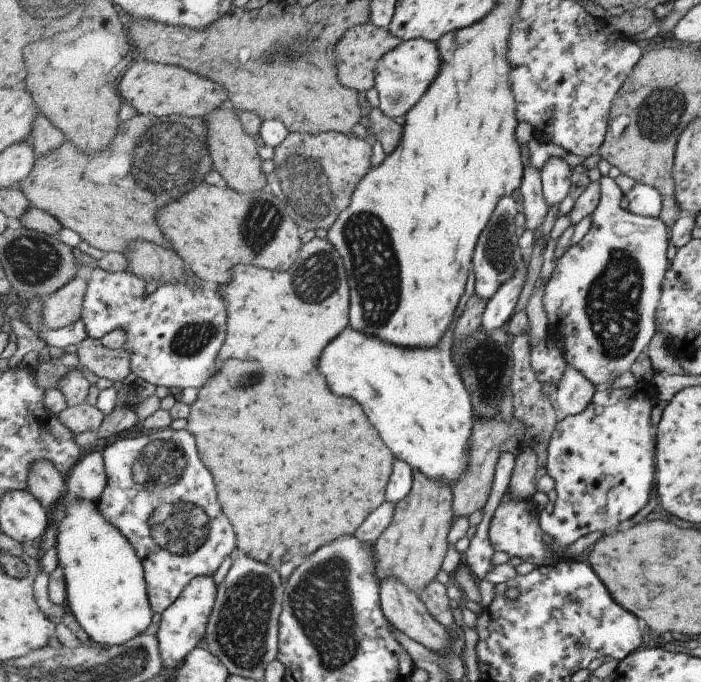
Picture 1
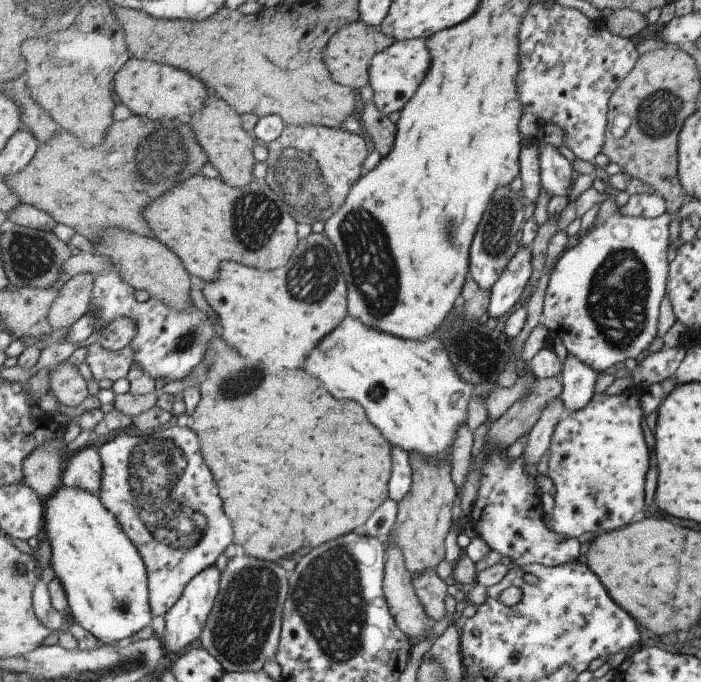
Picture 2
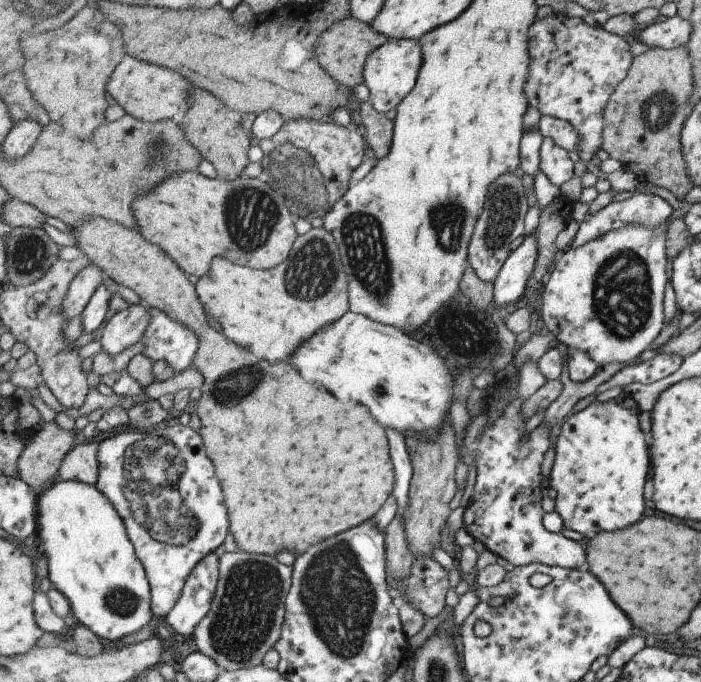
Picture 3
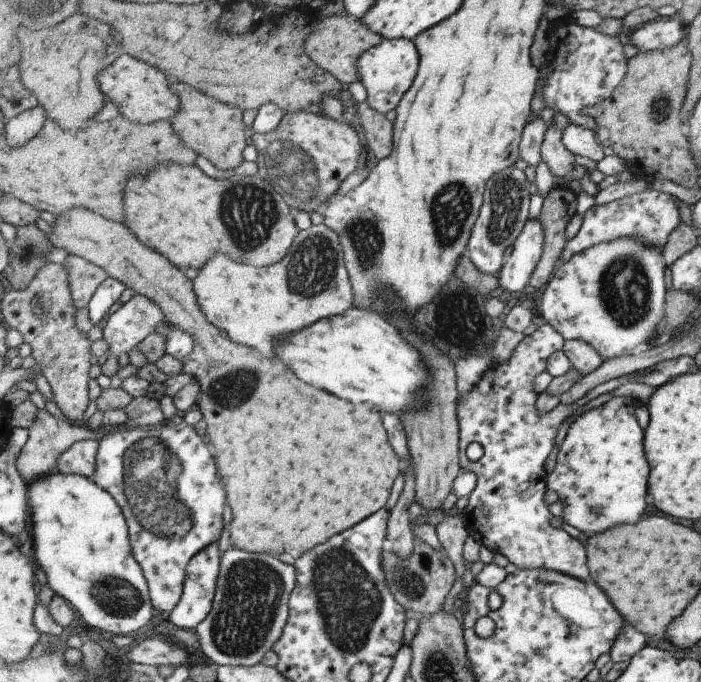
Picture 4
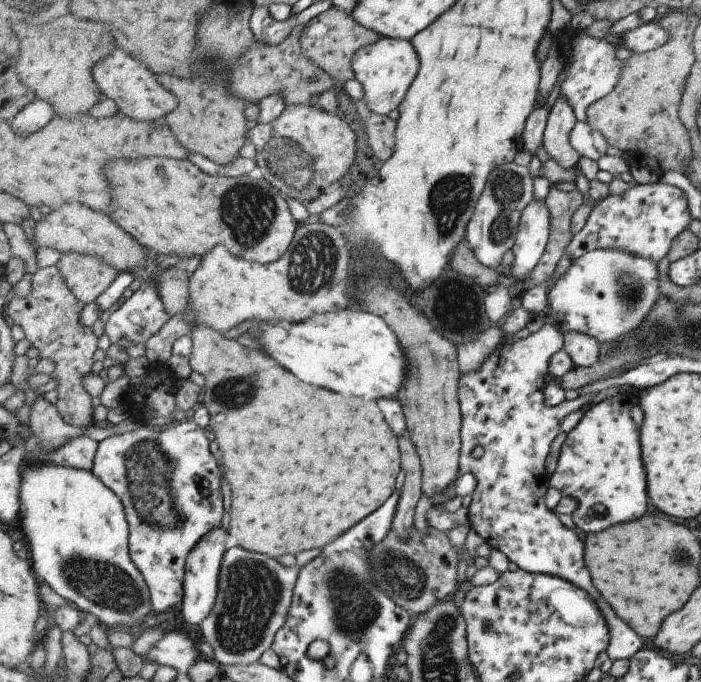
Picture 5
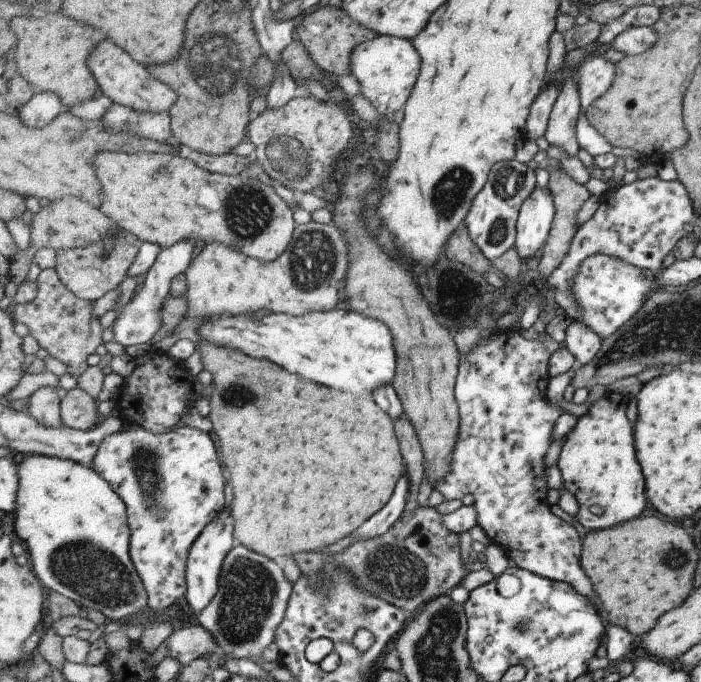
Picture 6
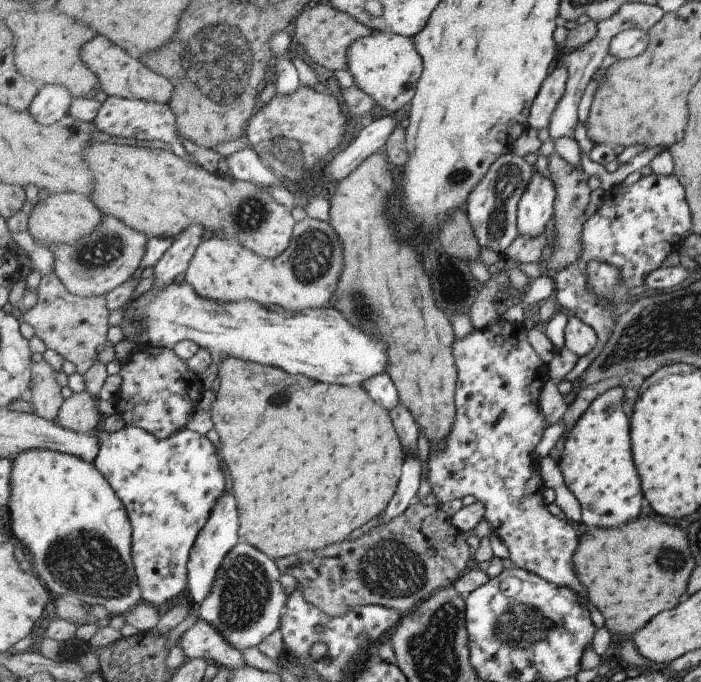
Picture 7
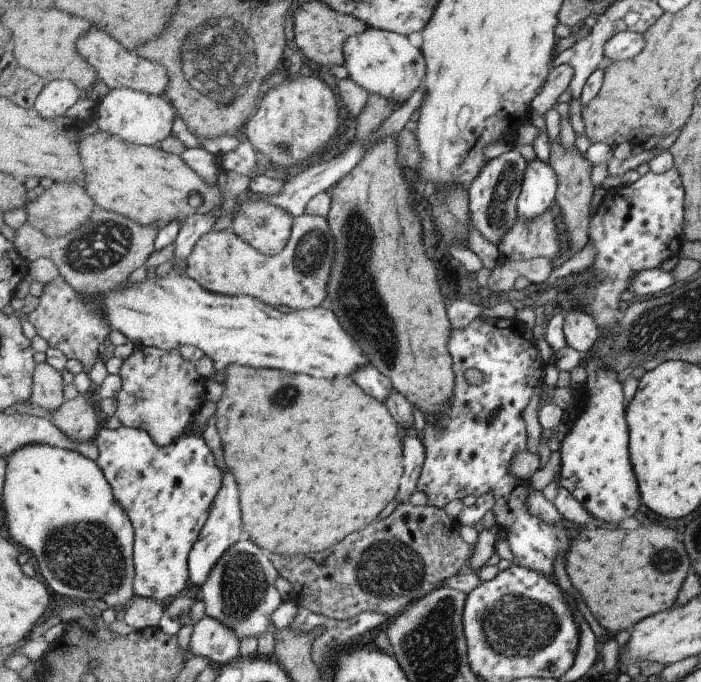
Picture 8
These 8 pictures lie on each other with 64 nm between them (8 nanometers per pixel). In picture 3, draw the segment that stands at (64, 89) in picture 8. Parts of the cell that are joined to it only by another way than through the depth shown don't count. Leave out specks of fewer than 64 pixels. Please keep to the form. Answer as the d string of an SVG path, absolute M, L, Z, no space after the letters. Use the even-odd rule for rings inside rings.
M32 118L15 121L3 144L8 159L15 160L30 153L43 129L42 124Z

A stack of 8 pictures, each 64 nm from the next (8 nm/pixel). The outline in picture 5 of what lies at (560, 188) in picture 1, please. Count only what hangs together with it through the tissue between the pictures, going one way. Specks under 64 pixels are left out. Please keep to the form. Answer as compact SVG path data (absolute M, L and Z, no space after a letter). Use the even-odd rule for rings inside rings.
M565 98L554 99L543 148L549 159L566 170L575 168L581 158L579 152L571 146L571 132L577 124L577 114L573 106Z

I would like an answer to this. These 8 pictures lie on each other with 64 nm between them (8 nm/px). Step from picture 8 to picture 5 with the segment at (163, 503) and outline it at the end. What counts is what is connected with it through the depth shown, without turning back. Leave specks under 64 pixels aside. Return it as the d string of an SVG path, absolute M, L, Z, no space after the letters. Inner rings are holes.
M191 420L174 421L172 425L165 426L165 430L158 430L155 426L141 425L133 432L125 432L125 434L112 434L102 440L98 446L98 451L95 457L95 462L92 471L111 489L121 502L124 503L125 512L128 516L130 525L130 551L132 554L133 562L140 568L141 573L144 575L145 581L148 583L150 596L152 599L153 612L165 612L169 608L182 605L184 602L184 581L188 565L188 558L192 552L207 538L213 530L217 530L221 526L221 520L225 516L223 510L223 480L221 480L221 468L219 468L219 455L216 454L214 442L211 432L197 426Z

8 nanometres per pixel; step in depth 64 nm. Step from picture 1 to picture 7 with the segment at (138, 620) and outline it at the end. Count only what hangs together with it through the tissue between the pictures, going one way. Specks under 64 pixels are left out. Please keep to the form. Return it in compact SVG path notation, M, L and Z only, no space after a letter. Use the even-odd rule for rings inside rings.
M27 450L19 454L13 460L13 474L11 474L11 502L8 509L12 515L12 533L29 550L32 556L31 562L45 585L53 592L55 596L77 597L79 602L87 604L87 607L100 605L105 608L110 617L117 614L125 615L131 609L135 608L143 600L142 590L138 582L136 563L132 555L133 527L129 518L128 508L112 488L107 478L97 470L94 463L85 462L85 459L63 452L51 452L51 450Z

